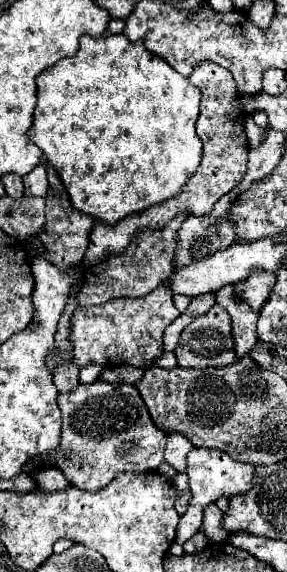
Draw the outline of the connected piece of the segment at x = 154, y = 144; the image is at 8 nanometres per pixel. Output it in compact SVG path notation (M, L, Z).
M122 33L100 39L84 35L78 53L42 71L36 85L38 103L30 133L58 171L74 209L114 225L128 215L168 201L196 171L202 157L202 141L194 129L200 91L160 57L148 53L142 43L132 45Z

